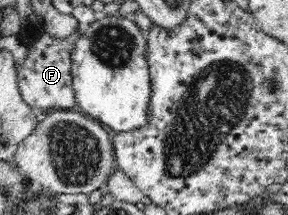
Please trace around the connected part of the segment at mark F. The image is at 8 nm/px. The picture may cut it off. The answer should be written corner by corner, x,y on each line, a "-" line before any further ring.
42,25
32,26
25,32
23,43
26,46
26,59
22,64
16,62
17,81
21,98
34,111
41,109
73,110
77,109
72,75
72,54
80,33
78,28
63,38
45,32

